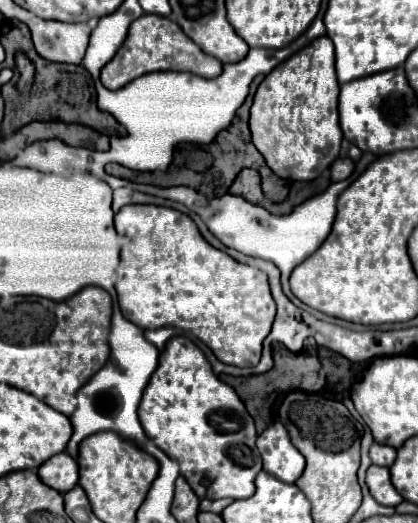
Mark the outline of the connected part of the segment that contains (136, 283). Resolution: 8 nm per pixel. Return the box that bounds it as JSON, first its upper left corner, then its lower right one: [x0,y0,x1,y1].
[114,205,276,367]

